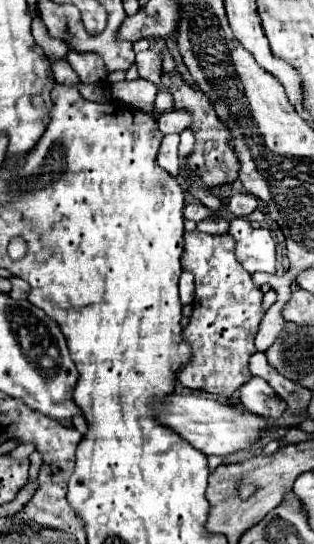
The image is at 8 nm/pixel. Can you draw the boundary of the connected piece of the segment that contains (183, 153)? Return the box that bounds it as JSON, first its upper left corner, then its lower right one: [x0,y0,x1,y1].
[178,129,193,168]

